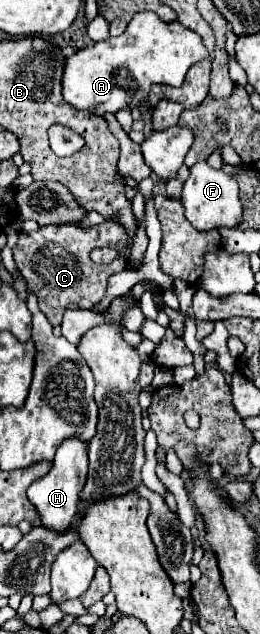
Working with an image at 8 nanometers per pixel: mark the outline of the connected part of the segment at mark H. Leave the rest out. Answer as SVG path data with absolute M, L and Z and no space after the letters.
M66 439L66 443L62 443L58 447L52 463L54 465L48 471L48 475L30 485L28 501L38 511L42 527L46 527L50 531L56 531L56 533L64 533L72 527L74 515L78 513L80 491L86 483L86 473L88 473L88 447L78 439Z

